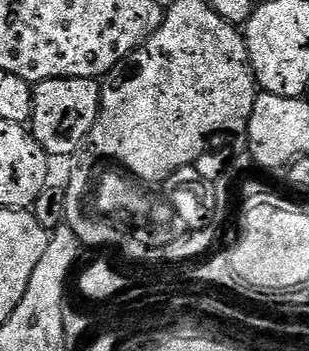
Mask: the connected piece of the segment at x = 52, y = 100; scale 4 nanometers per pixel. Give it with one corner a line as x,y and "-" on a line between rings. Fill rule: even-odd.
51,78
32,87
34,108
30,129
49,156
64,158
83,147
100,115
101,83
94,78

